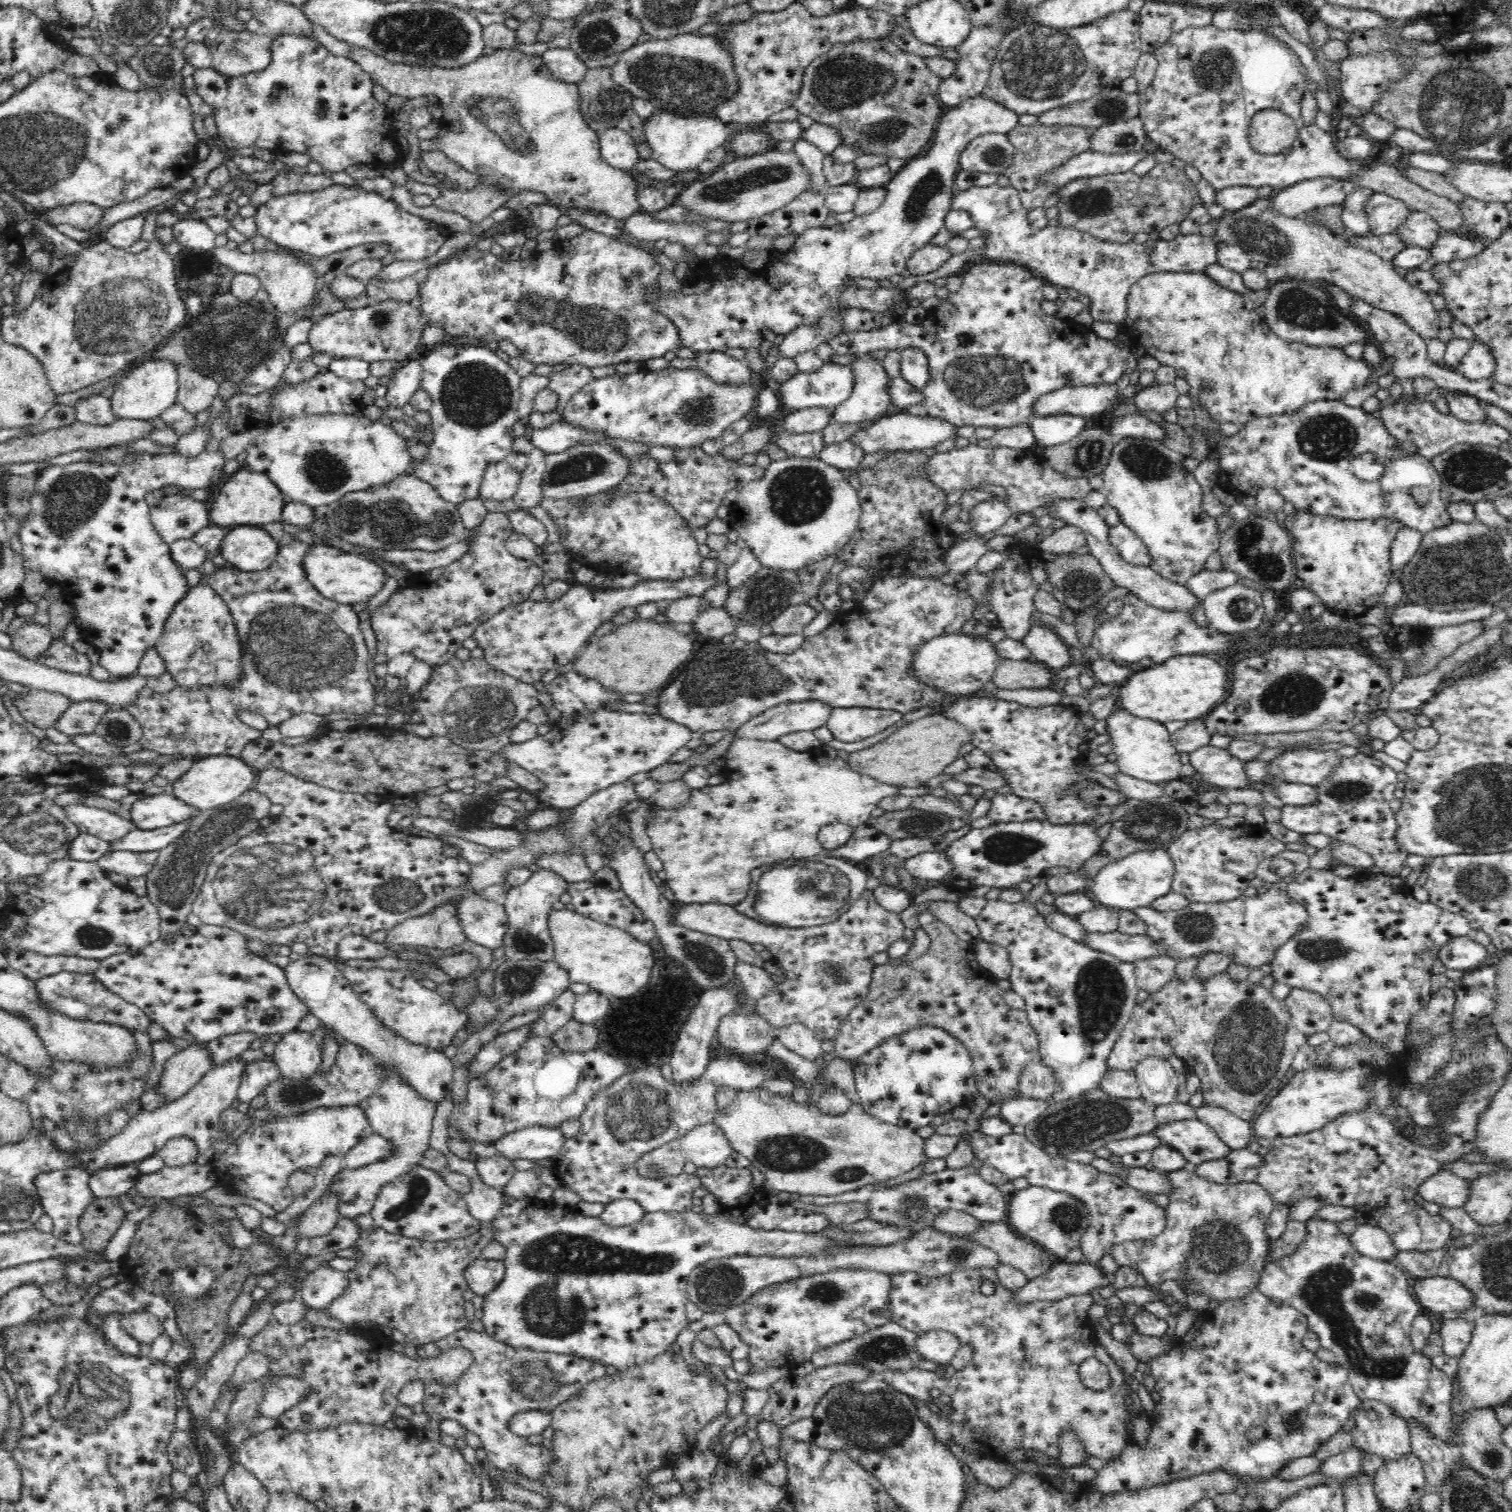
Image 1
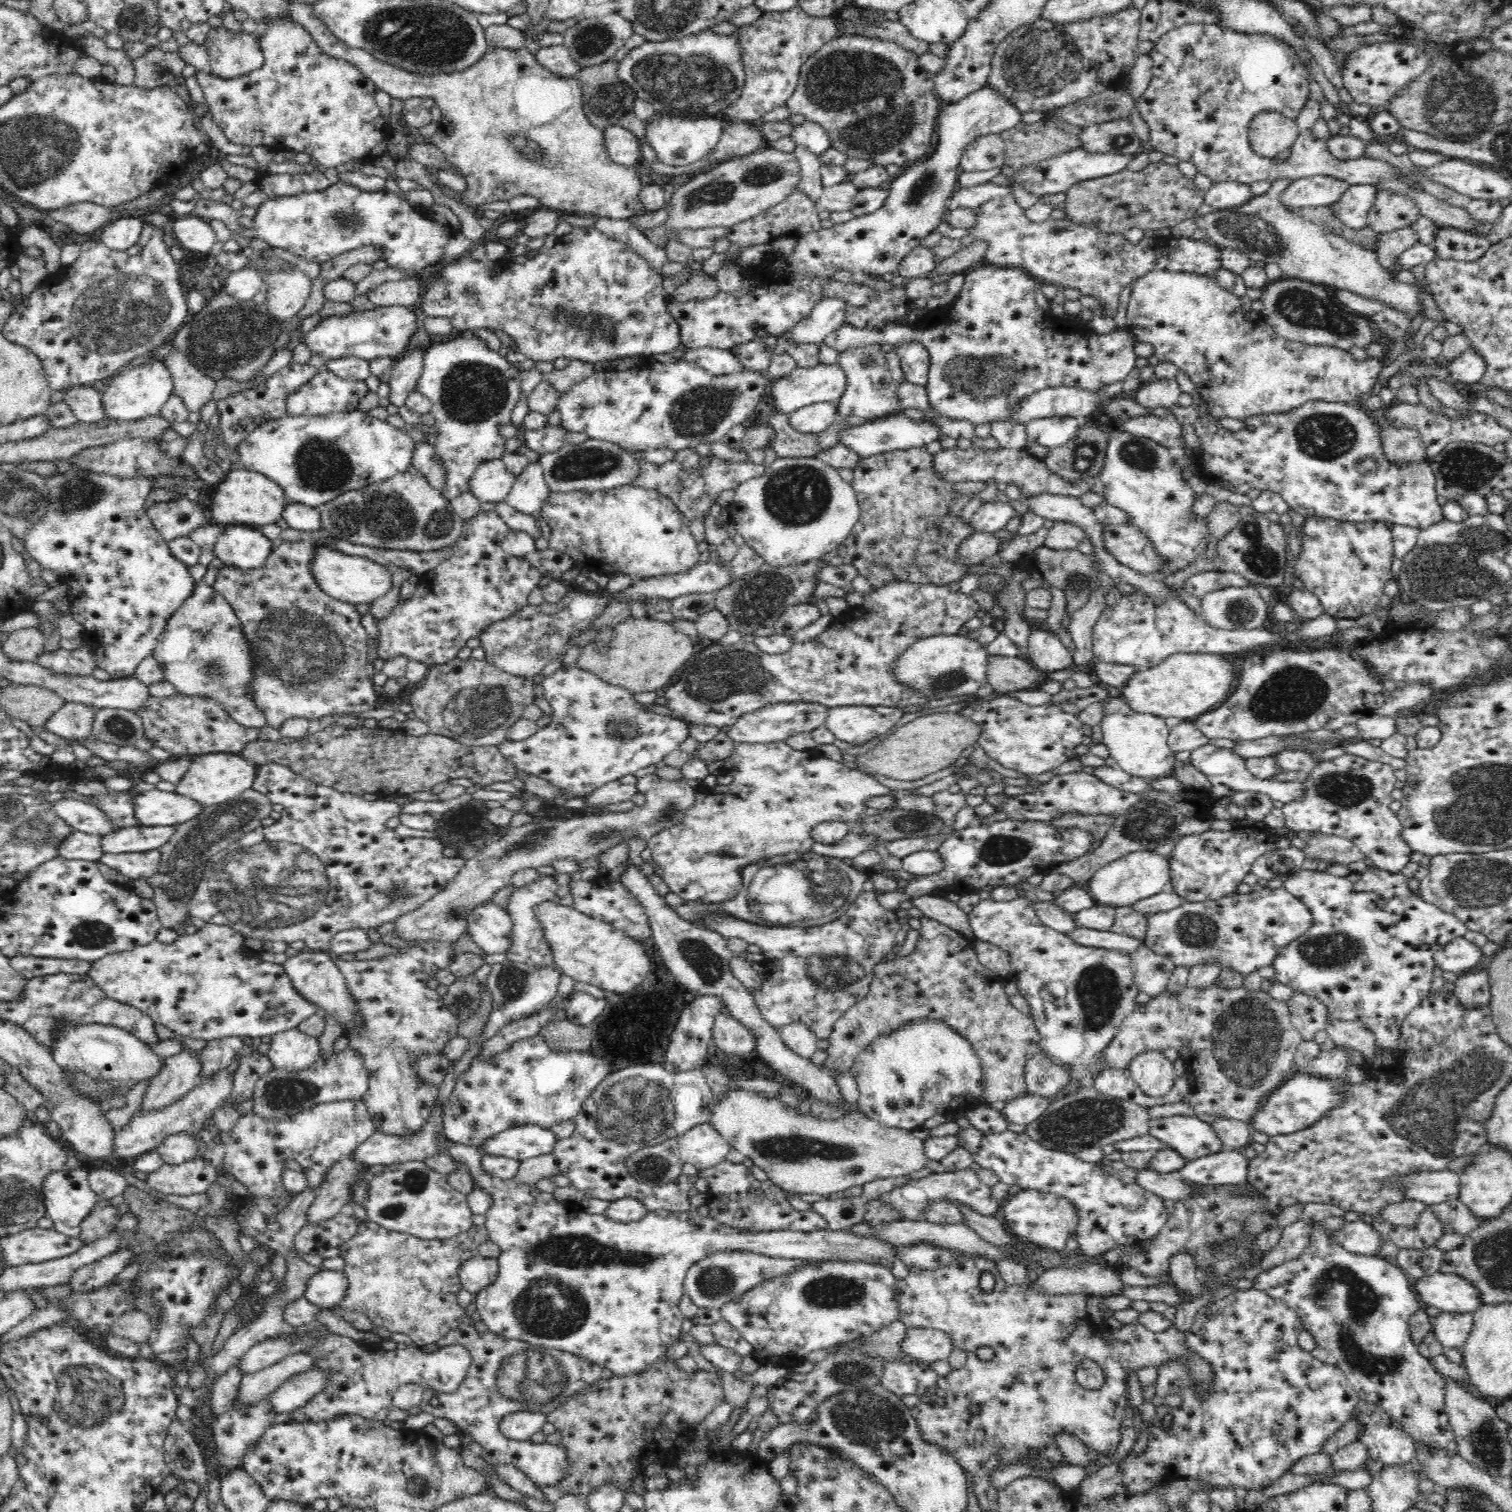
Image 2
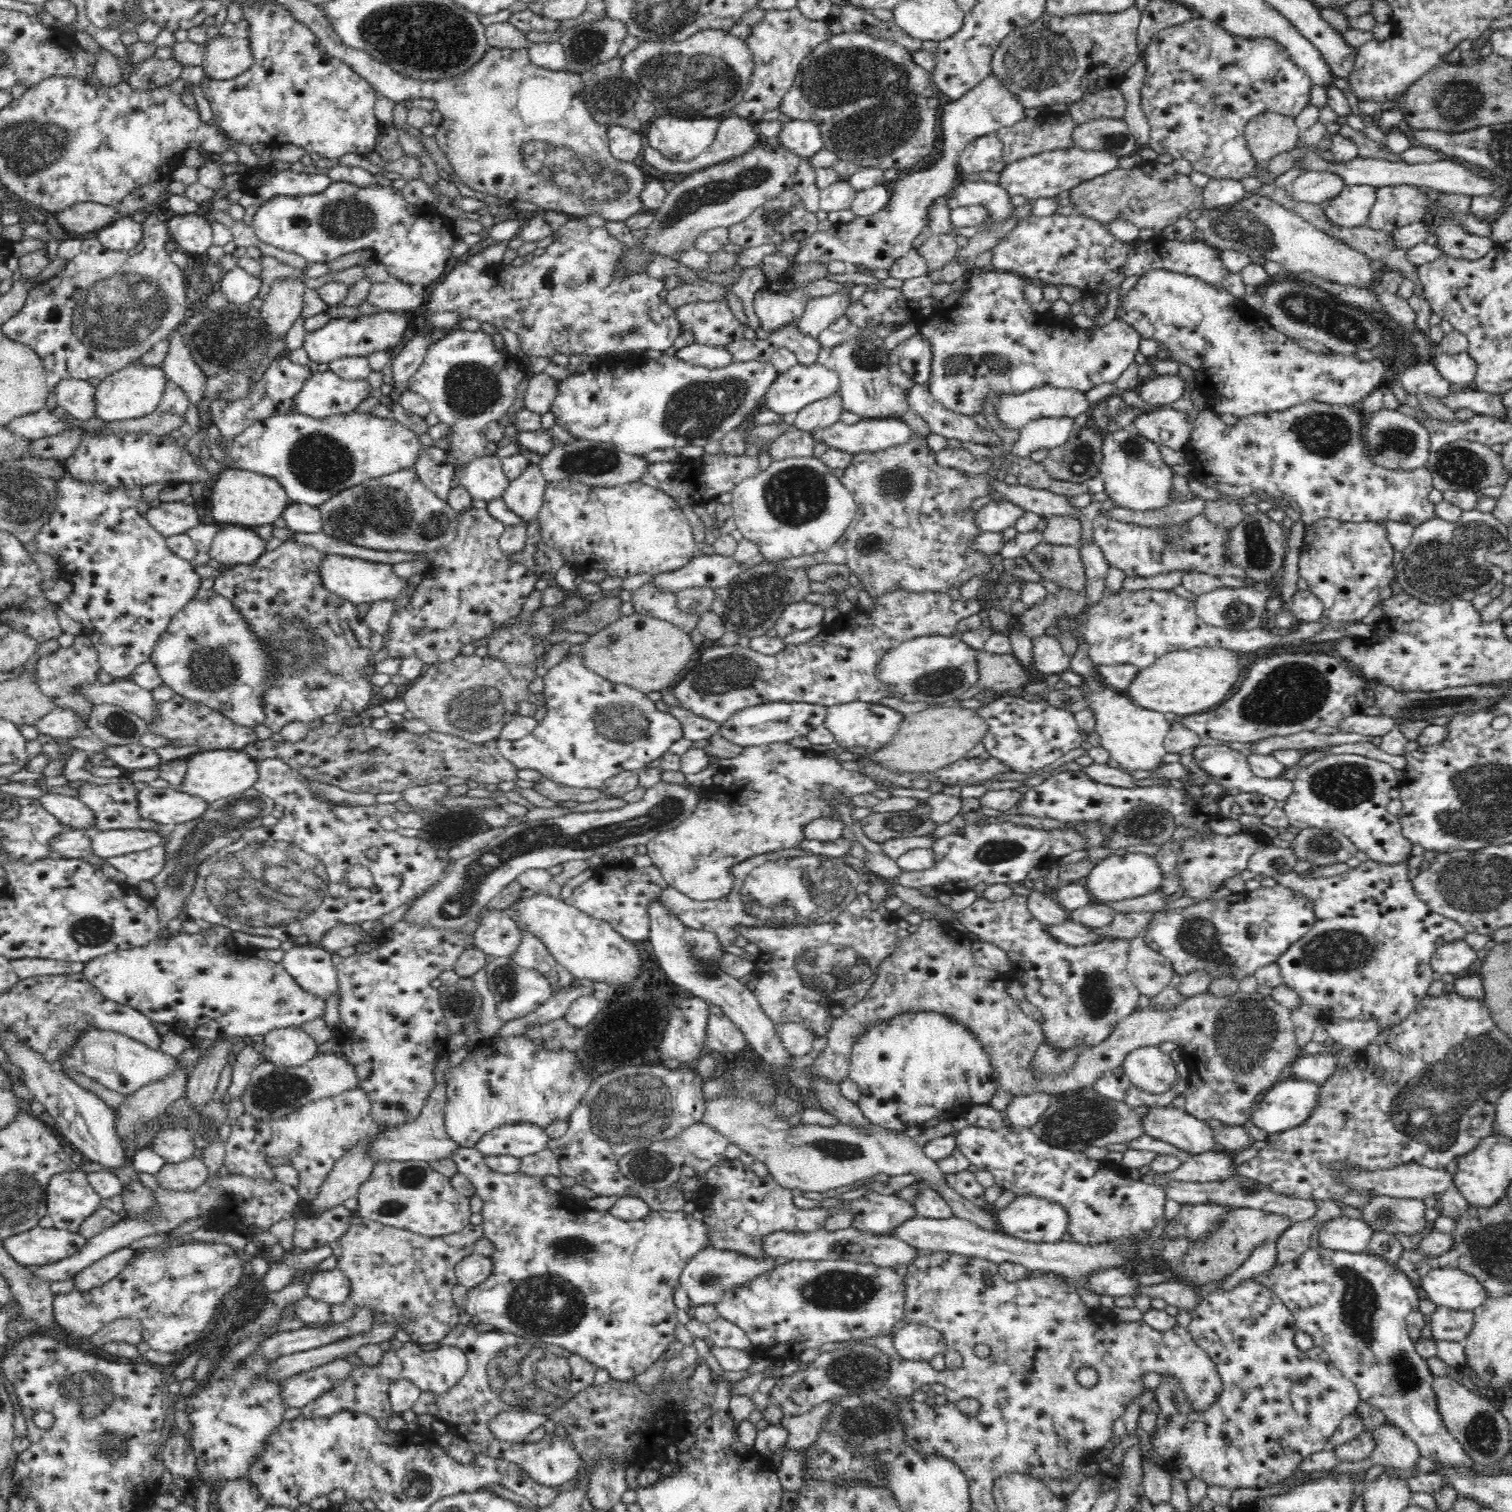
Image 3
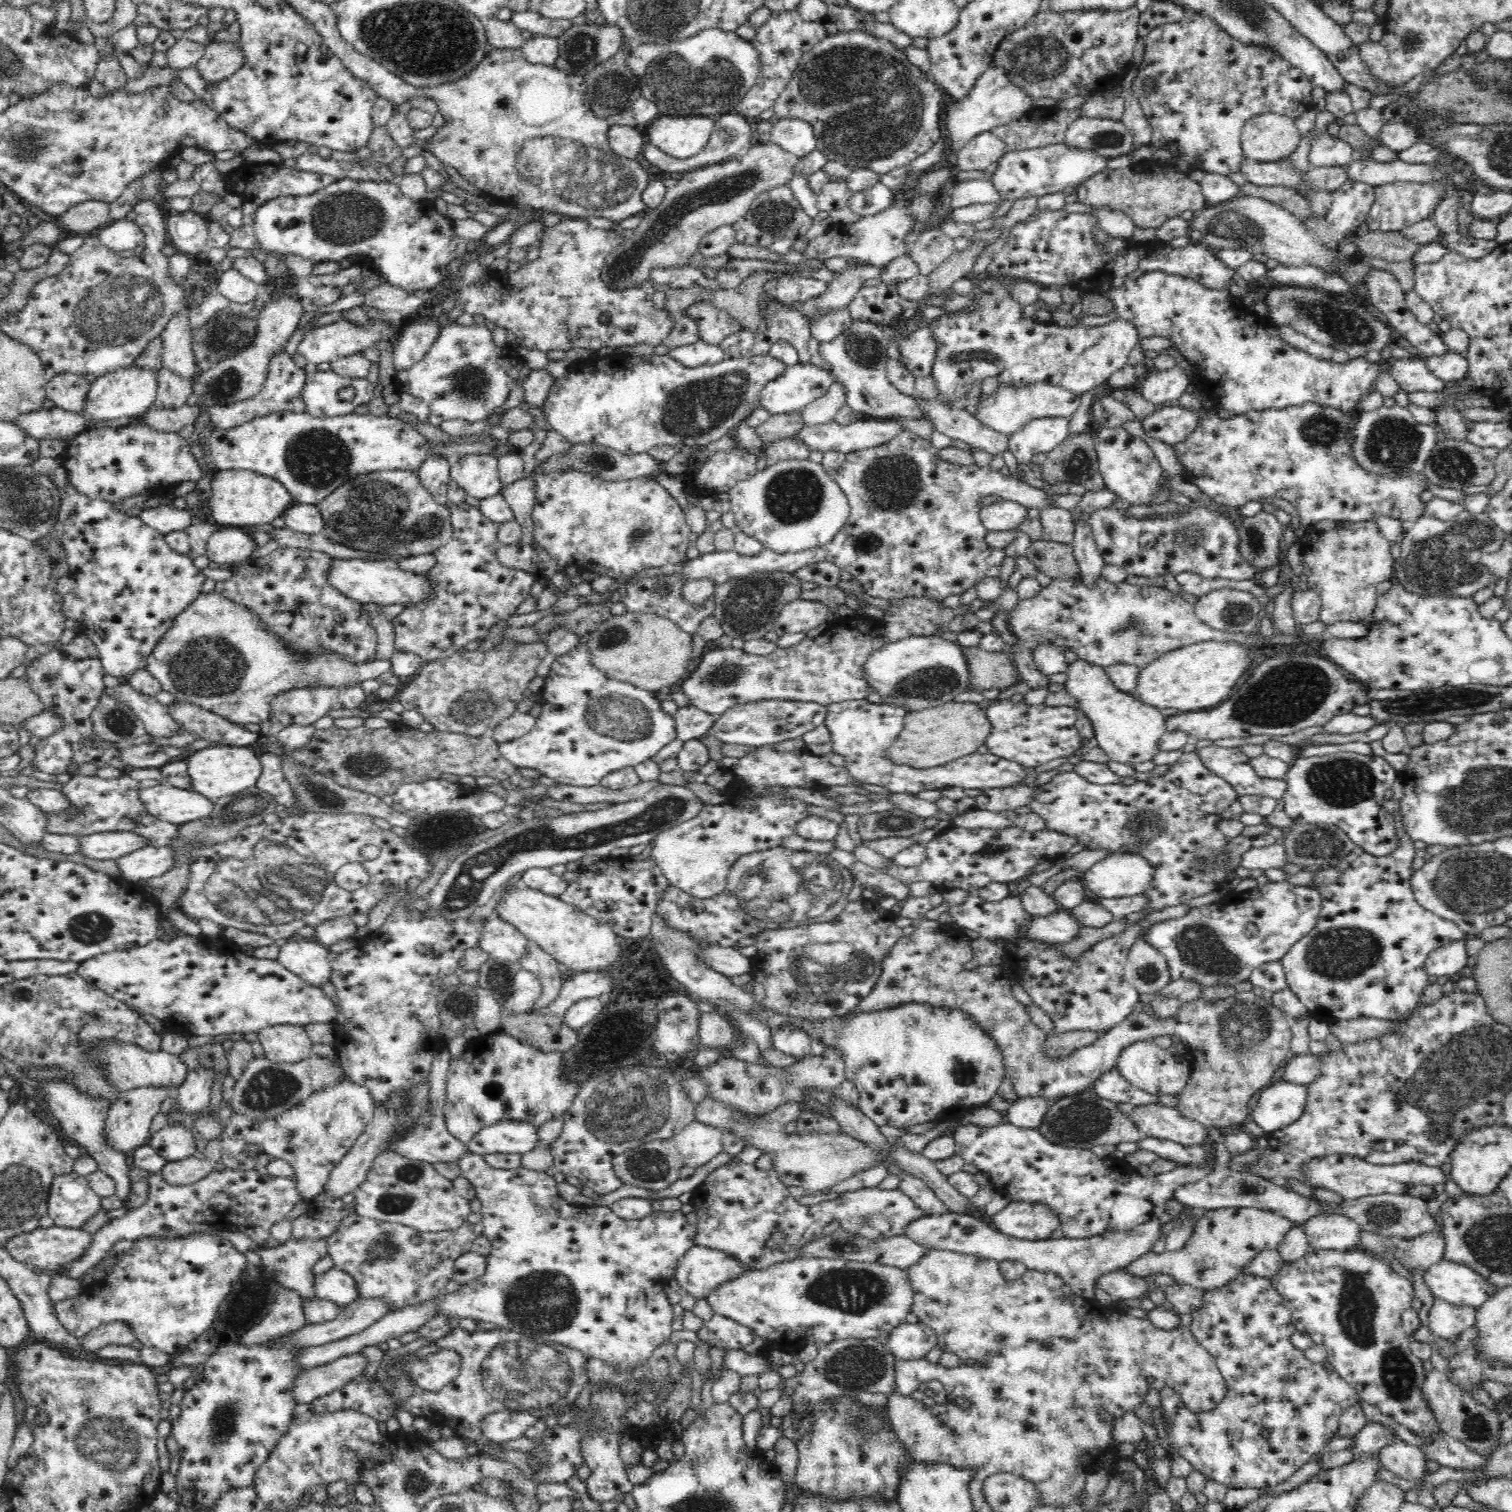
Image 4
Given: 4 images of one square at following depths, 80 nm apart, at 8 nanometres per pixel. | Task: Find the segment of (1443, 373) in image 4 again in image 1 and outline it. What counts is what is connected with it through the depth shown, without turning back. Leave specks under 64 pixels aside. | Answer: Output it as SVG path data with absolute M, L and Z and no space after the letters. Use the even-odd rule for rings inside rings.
M1473 340L1468 352L1454 369L1464 378L1480 380L1489 378L1492 374L1493 366L1494 361L1491 358L1489 347Z

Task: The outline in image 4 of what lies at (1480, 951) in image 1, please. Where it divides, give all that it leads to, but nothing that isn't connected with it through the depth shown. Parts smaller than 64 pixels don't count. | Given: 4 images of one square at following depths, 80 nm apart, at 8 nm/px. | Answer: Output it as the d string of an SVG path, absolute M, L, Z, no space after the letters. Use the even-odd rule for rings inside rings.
M1463 939L1430 952L1424 962L1424 970L1428 977L1451 977L1471 961L1466 951L1466 940Z

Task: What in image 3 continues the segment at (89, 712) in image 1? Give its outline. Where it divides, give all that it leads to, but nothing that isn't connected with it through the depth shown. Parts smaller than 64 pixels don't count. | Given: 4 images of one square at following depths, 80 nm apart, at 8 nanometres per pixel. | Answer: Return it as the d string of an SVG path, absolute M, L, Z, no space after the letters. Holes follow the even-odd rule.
M61 708L52 709L33 726L39 734L64 739L83 736L82 732L87 730L87 724L82 723L75 713Z

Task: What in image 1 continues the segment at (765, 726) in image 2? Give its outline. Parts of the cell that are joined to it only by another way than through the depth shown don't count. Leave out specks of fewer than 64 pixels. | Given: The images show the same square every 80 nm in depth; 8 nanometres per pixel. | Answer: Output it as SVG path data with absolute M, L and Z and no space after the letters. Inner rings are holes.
M804 701L804 702L787 702L772 706L764 710L742 726L733 730L735 738L742 738L753 741L778 741L778 738L792 733L802 733L804 731L814 731L826 725L830 718L831 707L823 702Z

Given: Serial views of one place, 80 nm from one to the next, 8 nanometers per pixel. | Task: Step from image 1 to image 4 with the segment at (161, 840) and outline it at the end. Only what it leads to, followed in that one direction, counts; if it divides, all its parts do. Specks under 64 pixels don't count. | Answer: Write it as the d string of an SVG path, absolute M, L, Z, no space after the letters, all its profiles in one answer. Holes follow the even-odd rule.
M132 832L94 833L77 838L77 853L94 860L117 860L146 845L145 838Z

